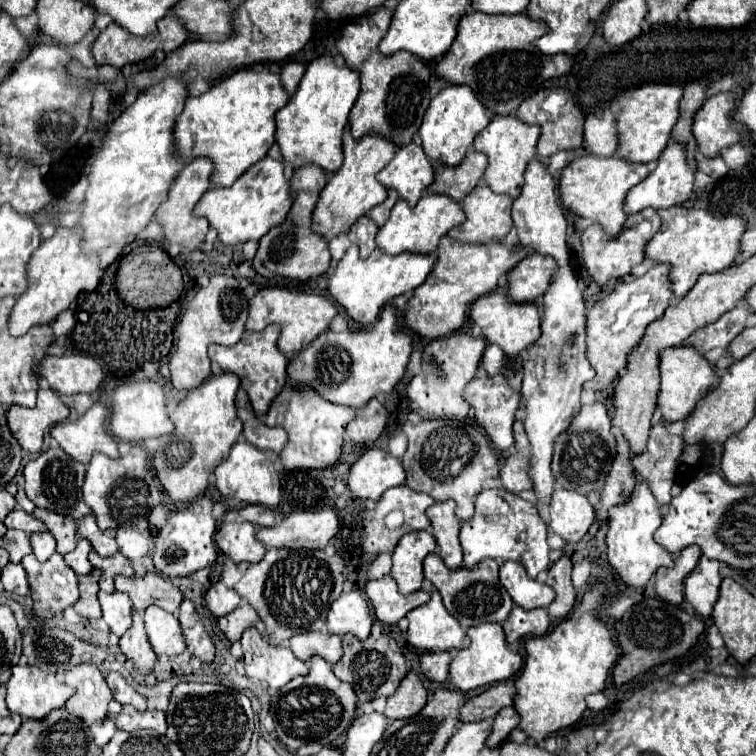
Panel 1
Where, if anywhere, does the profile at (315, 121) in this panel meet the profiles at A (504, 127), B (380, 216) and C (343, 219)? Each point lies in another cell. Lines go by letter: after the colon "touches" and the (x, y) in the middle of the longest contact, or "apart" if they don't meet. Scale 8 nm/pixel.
A: apart
B: apart
C: touches (341, 150)

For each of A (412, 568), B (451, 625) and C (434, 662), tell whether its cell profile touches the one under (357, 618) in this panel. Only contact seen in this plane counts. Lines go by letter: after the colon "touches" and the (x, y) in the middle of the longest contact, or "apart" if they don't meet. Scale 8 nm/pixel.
A: apart
B: apart
C: apart

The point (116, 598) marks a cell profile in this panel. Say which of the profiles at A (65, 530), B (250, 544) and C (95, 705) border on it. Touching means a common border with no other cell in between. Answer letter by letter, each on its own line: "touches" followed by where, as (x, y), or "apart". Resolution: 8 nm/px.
A: apart
B: apart
C: apart

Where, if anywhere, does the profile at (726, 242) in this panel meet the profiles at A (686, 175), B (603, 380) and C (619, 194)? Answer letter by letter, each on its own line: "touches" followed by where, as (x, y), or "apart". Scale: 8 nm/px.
A: touches (670, 206)
B: touches (668, 277)
C: apart

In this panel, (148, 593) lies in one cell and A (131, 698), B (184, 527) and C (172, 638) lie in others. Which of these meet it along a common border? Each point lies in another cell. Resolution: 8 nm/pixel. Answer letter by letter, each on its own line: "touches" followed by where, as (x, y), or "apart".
A: apart
B: touches (162, 574)
C: touches (160, 607)

